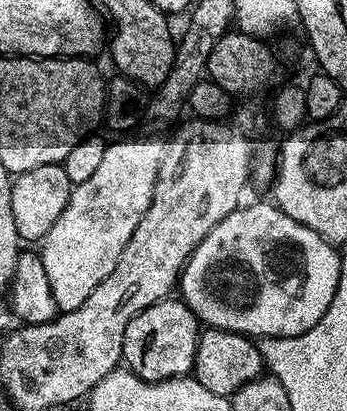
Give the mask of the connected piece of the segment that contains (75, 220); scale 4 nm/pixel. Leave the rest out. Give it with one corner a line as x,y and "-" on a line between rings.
126,136
123,137
126,138
123,142
111,141
109,145
107,145
106,151
104,152
104,161
96,167
96,173
94,173
90,179
84,180
84,184
80,184
71,189
68,204
64,204
64,212
60,212
60,220
56,220
56,224
52,224
52,228
48,228
48,232
42,237
40,253
42,255
42,263
44,264
44,272
48,272
48,284
52,284
52,296
56,300
59,311
65,312
80,308
80,304
84,304
84,300
88,300
88,296
92,296
96,284
100,284
100,280
104,280
104,276
108,276
108,272
112,272
112,268
116,268
116,260
120,260
120,252
124,252
128,240
132,240
132,232
136,232
136,224
140,224
144,212
148,212
148,204
152,204
152,196
156,188
160,164
164,164
166,142
158,138
130,137
134,136

